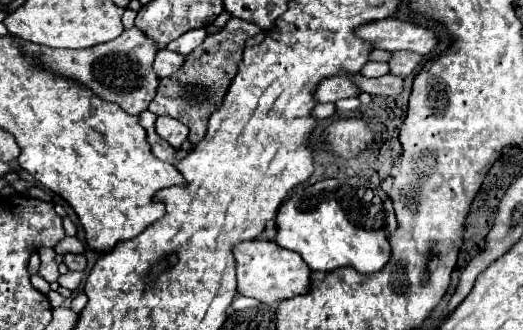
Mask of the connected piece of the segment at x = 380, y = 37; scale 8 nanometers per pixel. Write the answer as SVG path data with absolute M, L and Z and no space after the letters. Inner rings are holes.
M382 19L368 23L358 29L358 35L372 43L376 49L386 51L414 51L420 55L428 55L438 45L438 35L422 25L400 21L400 19Z

